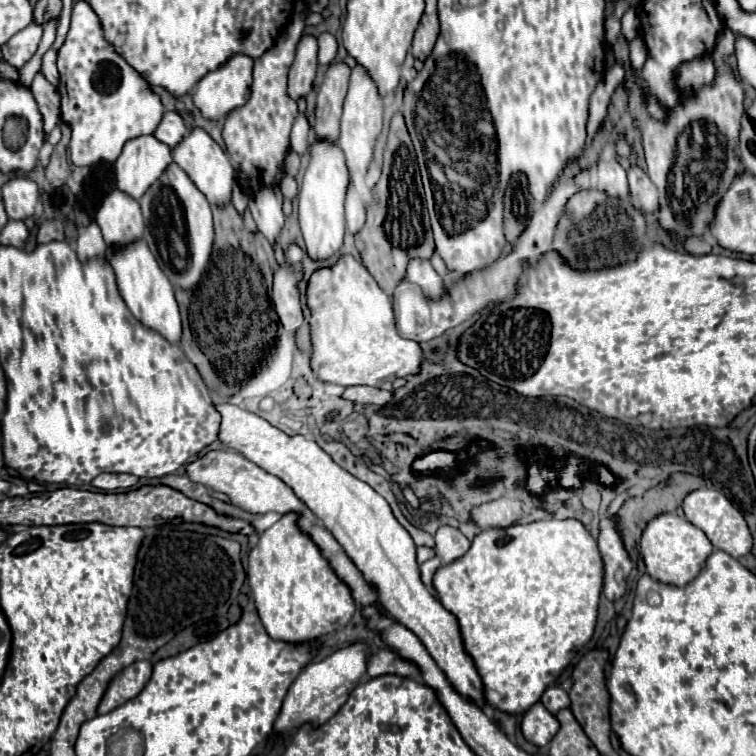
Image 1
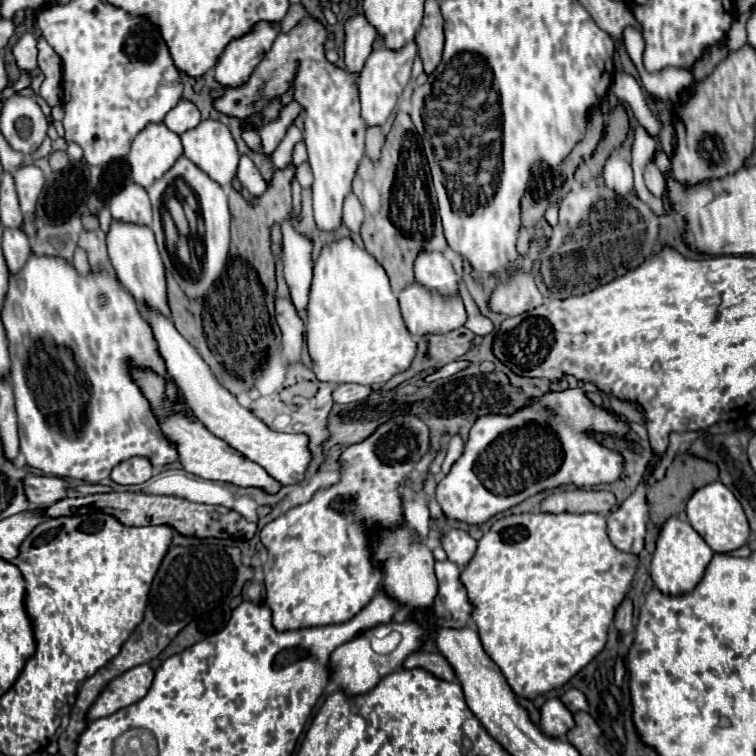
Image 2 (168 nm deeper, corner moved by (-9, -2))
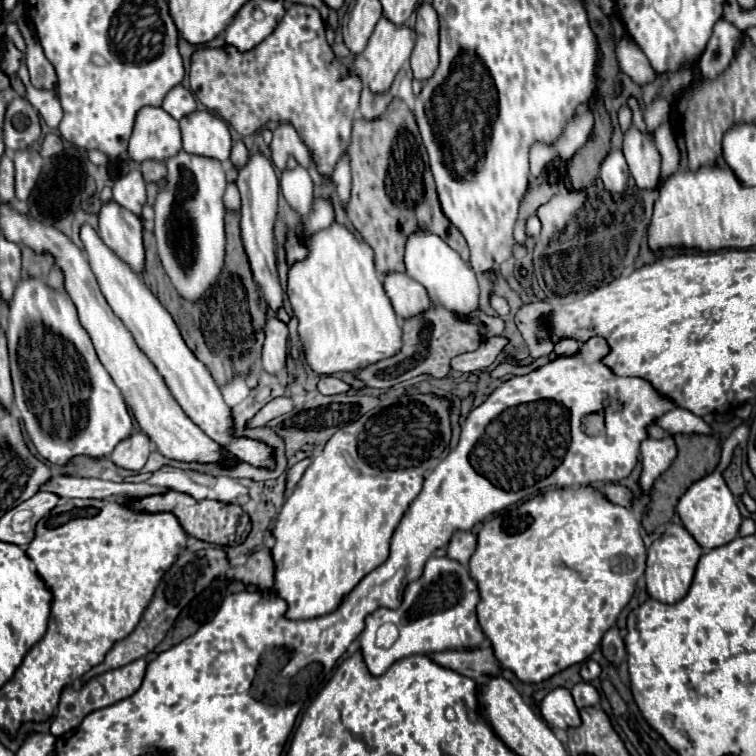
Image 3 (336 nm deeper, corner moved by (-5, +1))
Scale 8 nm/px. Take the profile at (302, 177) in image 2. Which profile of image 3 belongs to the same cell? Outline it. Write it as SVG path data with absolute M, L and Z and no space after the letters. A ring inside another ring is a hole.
M296 166L294 170L284 170L282 178L280 178L280 188L284 198L288 200L288 204L298 210L302 214L302 218L306 218L312 210L312 178L308 174L306 168Z

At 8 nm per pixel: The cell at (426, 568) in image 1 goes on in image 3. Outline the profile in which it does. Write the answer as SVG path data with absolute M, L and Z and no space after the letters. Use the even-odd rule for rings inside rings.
M428 558L424 566L424 574L414 580L406 592L404 600L398 610L388 610L388 608L378 608L366 618L366 626L362 634L358 636L360 640L360 652L366 662L366 668L372 676L384 674L392 662L412 656L412 654L430 654L430 652L440 652L440 650L460 650L468 646L476 646L484 640L484 632L478 626L476 620L476 604L478 604L478 586L470 578L468 568L462 566L456 560L450 558ZM392 622L398 626L400 636L398 640L388 648L376 648L374 638L376 630L380 624Z

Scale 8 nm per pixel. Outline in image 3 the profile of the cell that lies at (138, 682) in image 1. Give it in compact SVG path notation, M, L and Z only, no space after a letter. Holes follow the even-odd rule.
M140 658L140 660L134 660L134 662L126 664L126 666L122 666L122 668L104 672L104 674L92 678L92 680L86 682L80 690L74 690L72 686L68 686L68 688L64 690L62 698L60 698L56 716L54 716L54 720L52 720L52 728L50 728L52 734L54 734L54 736L68 734L68 732L72 732L74 728L78 728L80 722L82 722L88 714L92 714L92 712L96 712L96 710L100 710L100 708L112 706L112 704L116 704L116 702L120 702L120 700L132 696L132 694L140 688L140 684L142 684L142 680L144 680L144 674L146 674L146 660Z

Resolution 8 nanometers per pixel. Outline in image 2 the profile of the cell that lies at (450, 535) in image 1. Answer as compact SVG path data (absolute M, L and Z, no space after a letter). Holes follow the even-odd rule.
M450 529L442 537L442 547L448 553L448 561L466 567L476 553L476 541L462 529Z

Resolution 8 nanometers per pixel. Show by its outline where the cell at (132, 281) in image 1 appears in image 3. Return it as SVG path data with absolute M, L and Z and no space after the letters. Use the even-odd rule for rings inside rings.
M108 202L102 206L98 220L100 220L98 234L102 242L136 274L142 274L146 264L146 248L142 238L144 228L140 216L128 212L116 202Z

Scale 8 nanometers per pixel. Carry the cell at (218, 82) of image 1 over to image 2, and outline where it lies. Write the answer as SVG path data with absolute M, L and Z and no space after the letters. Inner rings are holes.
M258 21L246 35L232 39L214 67L216 81L222 87L238 87L246 83L250 71L262 61L262 55L266 55L278 33L278 23Z

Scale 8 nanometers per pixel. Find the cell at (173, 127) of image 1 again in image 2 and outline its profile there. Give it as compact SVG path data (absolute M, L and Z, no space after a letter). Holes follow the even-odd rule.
M180 99L178 105L166 113L164 123L166 123L166 127L170 127L170 131L180 135L200 123L200 111L192 101Z

